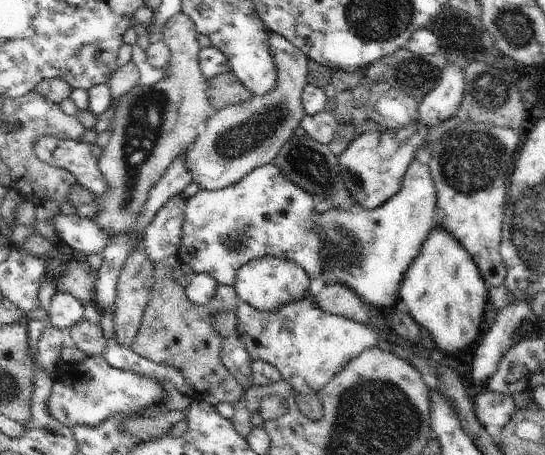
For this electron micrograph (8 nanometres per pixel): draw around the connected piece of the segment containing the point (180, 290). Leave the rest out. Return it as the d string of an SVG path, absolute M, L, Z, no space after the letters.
M172 274L163 280L156 281L155 286L151 288L151 298L147 301L138 336L132 349L139 356L152 360L154 363L169 364L179 368L183 372L185 380L193 386L198 400L208 402L214 407L219 402L235 404L243 396L245 389L221 360L223 337L213 330L213 310L208 306L197 306L193 302L189 302L189 298L185 296L184 287L173 278Z

